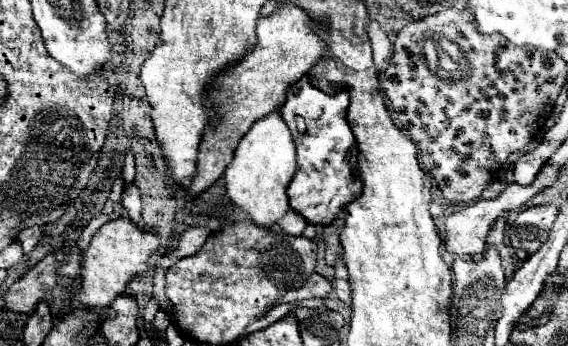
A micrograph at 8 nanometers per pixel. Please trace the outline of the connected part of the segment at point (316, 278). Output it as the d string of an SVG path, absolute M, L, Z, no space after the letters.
M310 275L308 281L298 287L298 289L292 289L288 293L284 293L282 297L278 297L274 301L274 305L280 305L280 303L298 303L302 299L310 299L310 297L326 297L328 293L332 291L332 283L328 279L324 279L322 275Z

